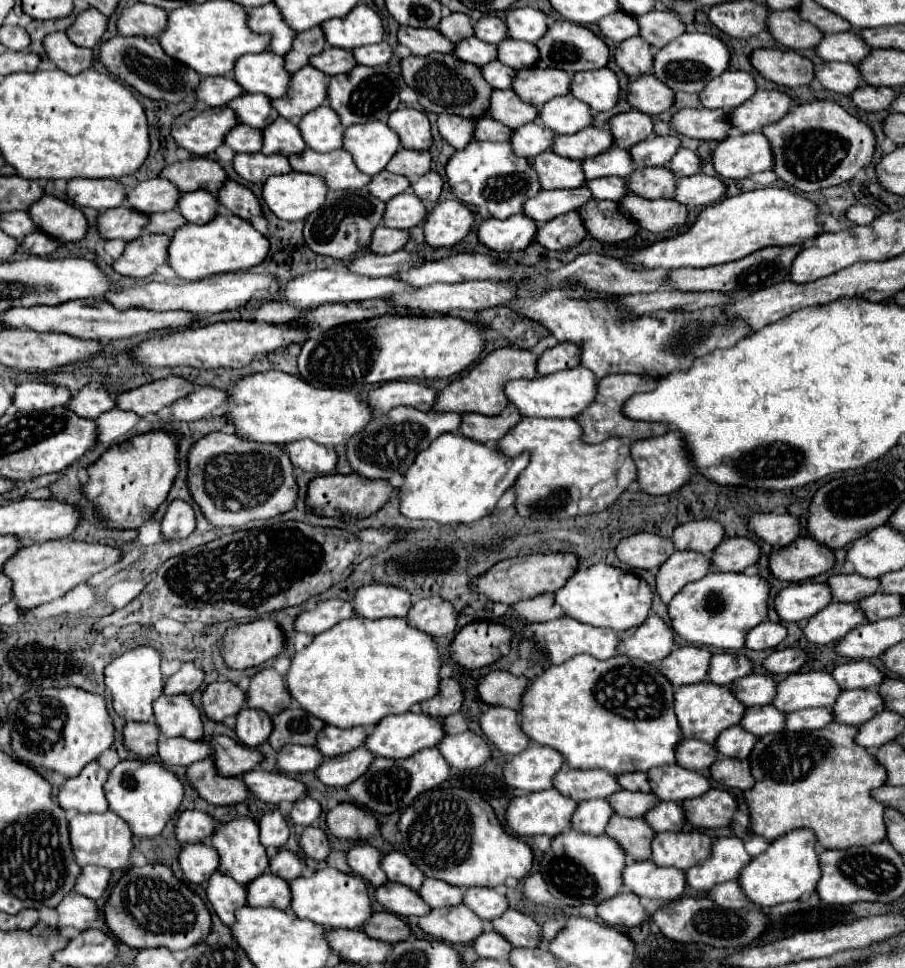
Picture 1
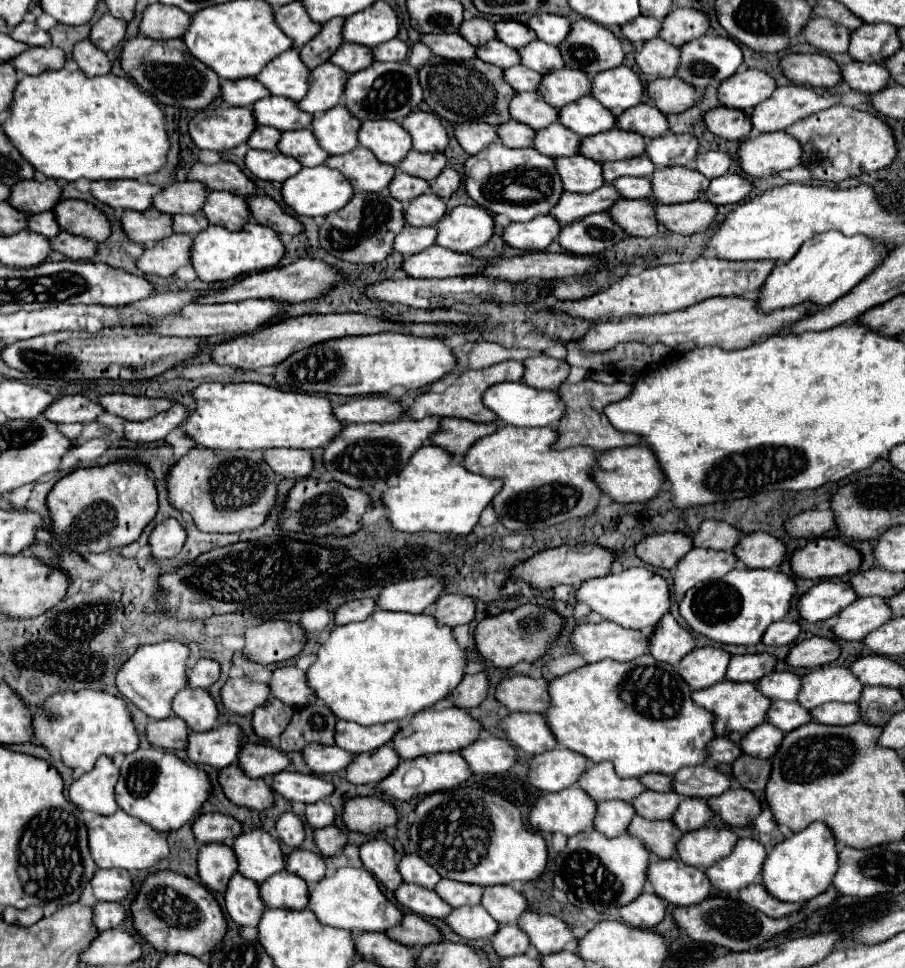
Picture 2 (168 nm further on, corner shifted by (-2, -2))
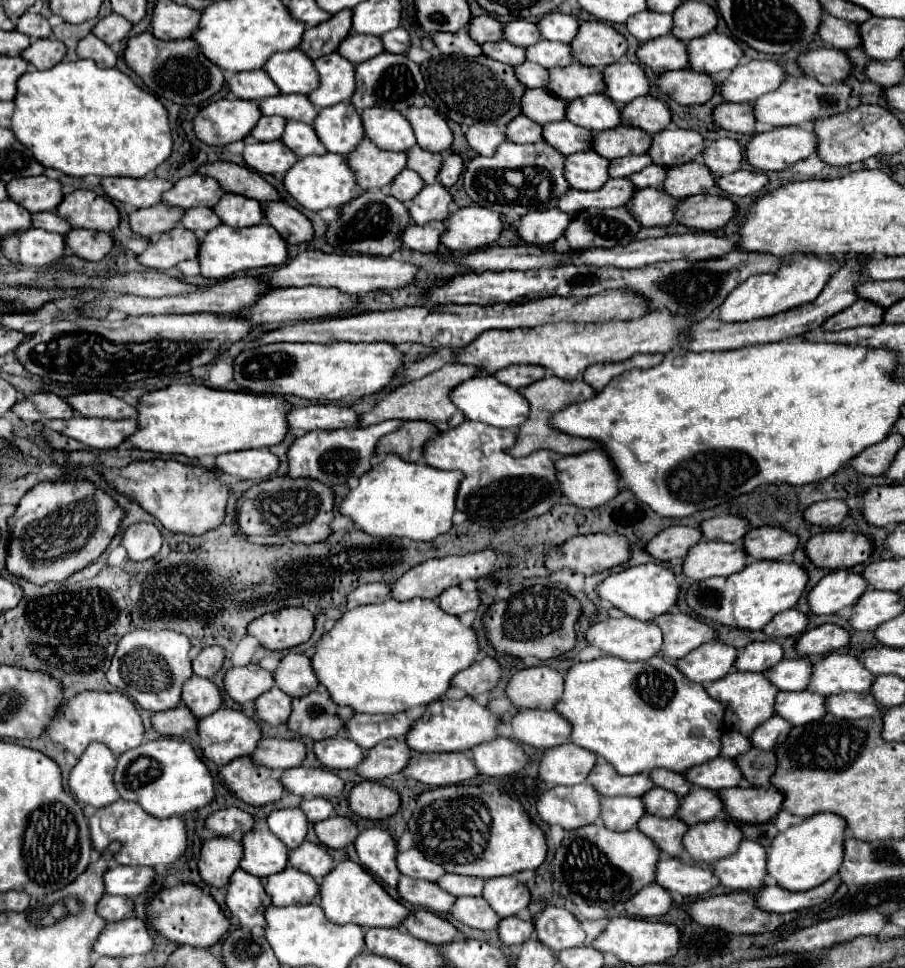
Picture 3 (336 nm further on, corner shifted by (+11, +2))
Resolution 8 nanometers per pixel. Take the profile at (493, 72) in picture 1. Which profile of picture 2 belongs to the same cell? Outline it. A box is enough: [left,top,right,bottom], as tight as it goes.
[502,64,542,92]

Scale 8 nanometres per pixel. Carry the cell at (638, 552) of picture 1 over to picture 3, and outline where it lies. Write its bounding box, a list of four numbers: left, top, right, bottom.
[647,526,703,562]

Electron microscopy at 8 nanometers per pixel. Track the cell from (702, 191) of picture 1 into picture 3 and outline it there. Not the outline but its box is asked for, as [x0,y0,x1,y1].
[717,170,769,196]

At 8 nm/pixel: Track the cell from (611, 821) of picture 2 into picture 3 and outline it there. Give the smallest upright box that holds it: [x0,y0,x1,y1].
[601,796,645,832]

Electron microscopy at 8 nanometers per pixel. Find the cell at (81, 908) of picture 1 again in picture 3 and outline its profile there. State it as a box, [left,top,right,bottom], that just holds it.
[99,896,135,922]

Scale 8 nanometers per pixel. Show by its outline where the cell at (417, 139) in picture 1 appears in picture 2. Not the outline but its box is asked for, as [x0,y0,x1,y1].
[400,112,448,152]

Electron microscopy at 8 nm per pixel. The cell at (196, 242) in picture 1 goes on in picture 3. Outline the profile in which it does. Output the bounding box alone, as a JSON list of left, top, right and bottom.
[199,224,287,280]

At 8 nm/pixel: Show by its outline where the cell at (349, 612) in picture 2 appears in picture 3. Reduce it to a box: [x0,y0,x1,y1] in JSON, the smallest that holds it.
[347,582,391,606]

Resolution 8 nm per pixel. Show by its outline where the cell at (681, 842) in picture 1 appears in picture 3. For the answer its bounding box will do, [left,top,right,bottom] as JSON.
[683,820,745,864]

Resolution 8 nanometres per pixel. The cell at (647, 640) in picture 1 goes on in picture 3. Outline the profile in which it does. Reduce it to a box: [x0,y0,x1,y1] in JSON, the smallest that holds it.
[657,614,717,658]

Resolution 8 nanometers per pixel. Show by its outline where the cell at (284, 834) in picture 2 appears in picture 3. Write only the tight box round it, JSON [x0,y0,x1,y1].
[267,808,309,850]

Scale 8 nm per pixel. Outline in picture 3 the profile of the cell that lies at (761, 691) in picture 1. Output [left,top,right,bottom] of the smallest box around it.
[765,658,813,690]

